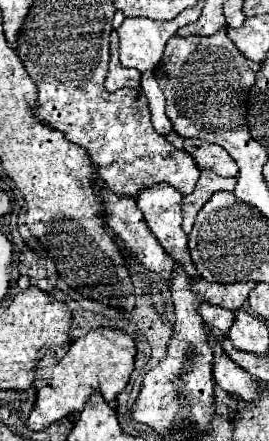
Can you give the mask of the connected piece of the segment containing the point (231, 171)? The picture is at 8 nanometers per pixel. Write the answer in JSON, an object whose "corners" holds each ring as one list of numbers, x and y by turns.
{"corners":[[184,139,183,147,195,159,197,167,211,169,221,177,237,177,237,163,233,163,225,149,213,143,203,143,201,139]]}

